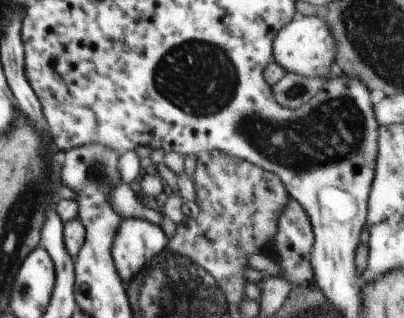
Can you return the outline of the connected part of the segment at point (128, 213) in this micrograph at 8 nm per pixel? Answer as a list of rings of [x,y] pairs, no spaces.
[[[122,183],[114,187],[109,194],[109,201],[122,221],[142,219],[157,226],[162,225],[164,219],[162,213],[144,206],[134,185]]]

